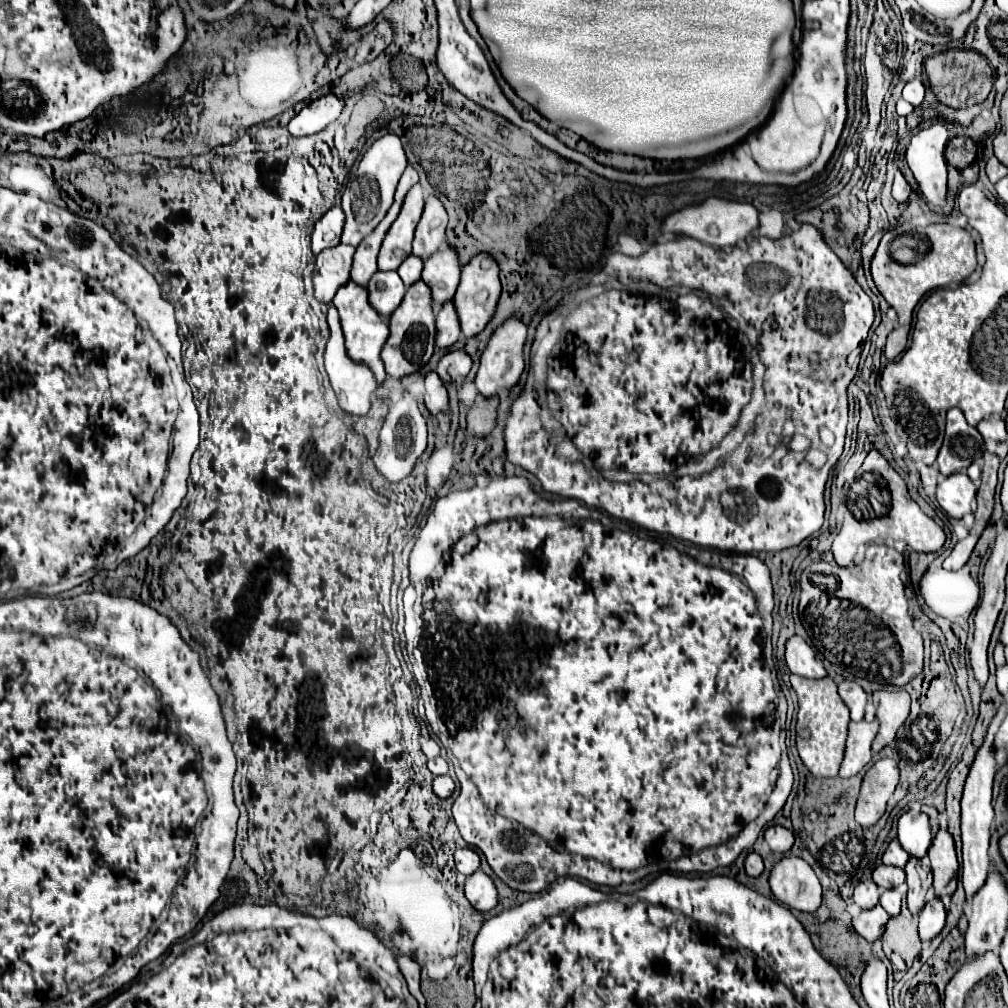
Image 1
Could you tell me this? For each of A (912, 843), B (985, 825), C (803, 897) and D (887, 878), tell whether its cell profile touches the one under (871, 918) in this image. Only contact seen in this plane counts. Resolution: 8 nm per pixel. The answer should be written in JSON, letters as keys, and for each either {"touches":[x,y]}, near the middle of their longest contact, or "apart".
{"A":"apart","B":"apart","C":"apart","D":"apart"}

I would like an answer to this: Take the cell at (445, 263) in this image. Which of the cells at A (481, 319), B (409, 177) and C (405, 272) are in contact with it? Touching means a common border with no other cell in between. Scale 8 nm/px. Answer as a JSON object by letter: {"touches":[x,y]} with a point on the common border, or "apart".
{"A":{"touches":[458,284]},"B":"apart","C":{"touches":[421,271]}}

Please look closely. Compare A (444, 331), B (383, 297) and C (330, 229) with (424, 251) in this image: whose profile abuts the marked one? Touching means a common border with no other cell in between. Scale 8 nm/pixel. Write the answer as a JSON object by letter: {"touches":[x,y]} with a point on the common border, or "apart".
{"A":"apart","B":"apart","C":"apart"}

